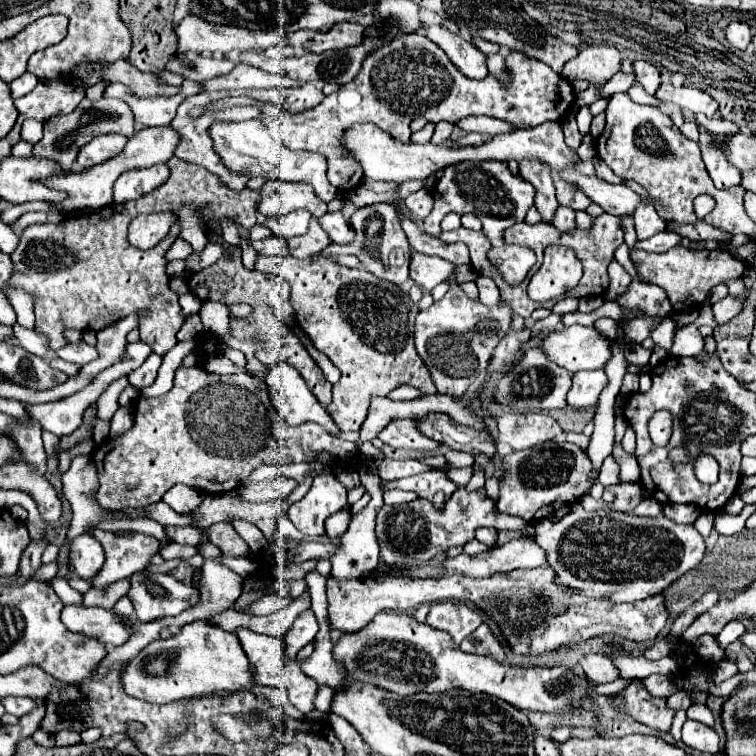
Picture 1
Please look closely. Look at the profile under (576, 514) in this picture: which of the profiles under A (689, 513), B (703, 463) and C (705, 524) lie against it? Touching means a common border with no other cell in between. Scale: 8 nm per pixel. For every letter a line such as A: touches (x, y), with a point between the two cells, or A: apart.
A: touches (675, 520)
B: apart
C: touches (698, 531)

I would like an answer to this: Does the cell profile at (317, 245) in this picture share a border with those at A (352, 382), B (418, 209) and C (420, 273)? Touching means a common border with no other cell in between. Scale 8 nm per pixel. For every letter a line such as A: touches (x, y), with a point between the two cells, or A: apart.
A: touches (303, 258)
B: apart
C: apart

